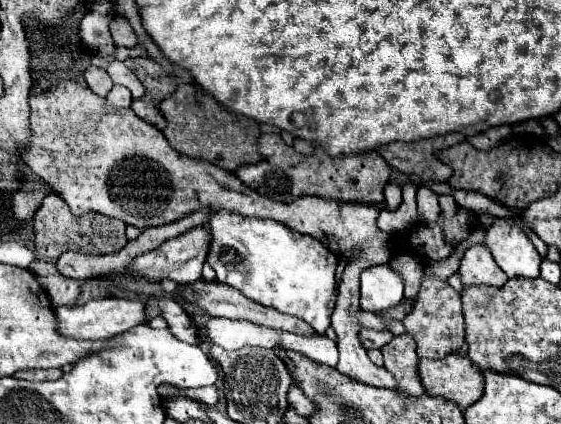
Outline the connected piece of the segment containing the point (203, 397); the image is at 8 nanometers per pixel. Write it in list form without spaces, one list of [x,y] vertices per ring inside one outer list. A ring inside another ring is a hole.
[[[199,387],[199,389],[191,389],[189,393],[195,401],[199,403],[205,403],[207,407],[213,407],[217,403],[217,389],[215,387]]]

